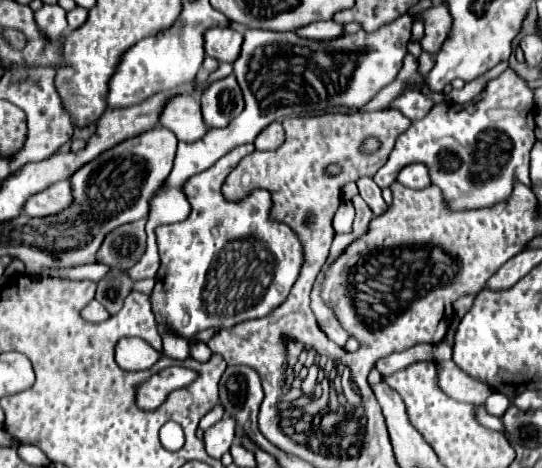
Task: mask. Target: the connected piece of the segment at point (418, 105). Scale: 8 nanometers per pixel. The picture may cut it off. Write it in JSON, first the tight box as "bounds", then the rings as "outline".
{"bounds":[395,90,433,120],"outline":[[[409,90],[407,94],[395,100],[395,108],[401,110],[409,120],[423,118],[431,110],[431,106],[433,106],[433,100],[423,96],[419,90]]]}

